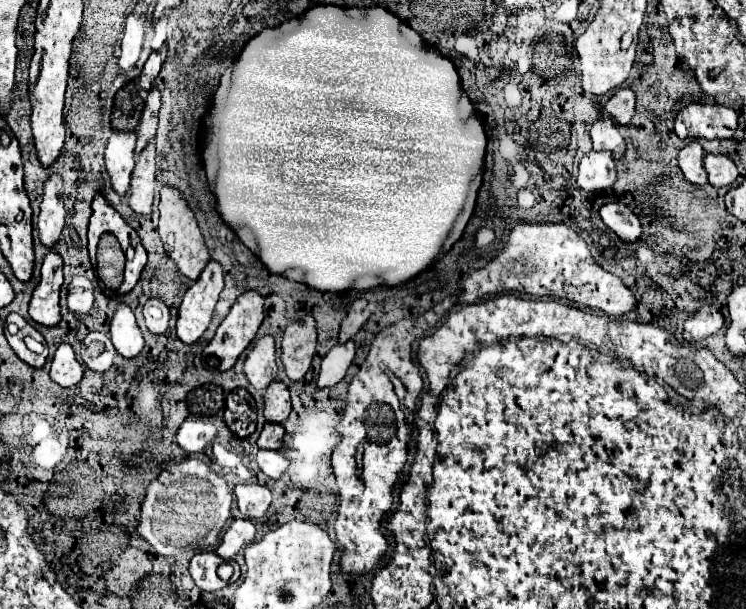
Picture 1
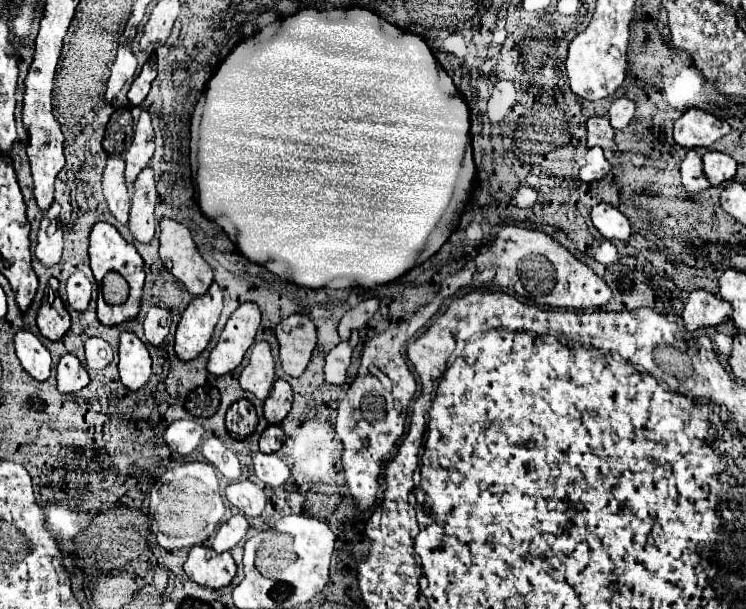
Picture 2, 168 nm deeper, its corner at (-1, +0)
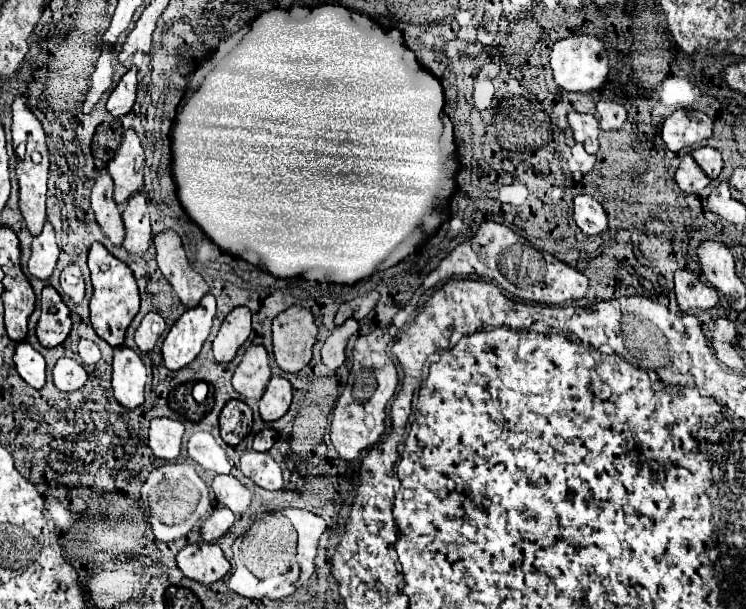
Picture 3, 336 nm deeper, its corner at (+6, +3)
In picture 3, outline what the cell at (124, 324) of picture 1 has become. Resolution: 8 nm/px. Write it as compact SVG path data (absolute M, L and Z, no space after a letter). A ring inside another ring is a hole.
M122 346L114 348L114 372L112 372L112 390L114 398L128 410L134 410L144 404L144 386L146 386L146 366L138 352Z

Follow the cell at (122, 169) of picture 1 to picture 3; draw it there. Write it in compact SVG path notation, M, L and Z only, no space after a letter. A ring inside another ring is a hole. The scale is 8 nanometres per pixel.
M102 170L94 182L90 204L94 210L94 218L100 224L102 232L112 240L114 246L122 246L124 240L124 224L122 224L122 214L118 204L114 204L112 198L112 180L106 170Z

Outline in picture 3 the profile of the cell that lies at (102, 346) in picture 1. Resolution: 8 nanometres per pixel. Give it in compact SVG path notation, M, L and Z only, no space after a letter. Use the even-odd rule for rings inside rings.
M84 338L78 342L78 354L82 358L82 364L96 364L100 360L98 346L90 340L84 340Z

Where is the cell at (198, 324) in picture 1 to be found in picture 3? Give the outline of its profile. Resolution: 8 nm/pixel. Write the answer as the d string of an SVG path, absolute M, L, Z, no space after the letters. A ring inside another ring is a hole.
M206 294L196 308L186 310L178 318L162 344L162 358L168 370L180 370L200 354L210 334L214 314L216 300L212 294Z

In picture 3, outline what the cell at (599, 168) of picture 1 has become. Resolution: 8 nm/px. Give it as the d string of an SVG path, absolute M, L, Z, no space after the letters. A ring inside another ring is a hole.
M582 144L572 146L572 156L568 158L568 166L572 172L590 172L594 168L596 158L588 152L584 152Z

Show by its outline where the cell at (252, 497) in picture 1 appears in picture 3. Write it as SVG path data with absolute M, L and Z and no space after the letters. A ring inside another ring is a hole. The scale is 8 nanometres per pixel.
M216 476L212 482L212 490L214 490L216 502L224 504L236 514L246 512L252 498L250 490L242 482L238 482L234 476Z

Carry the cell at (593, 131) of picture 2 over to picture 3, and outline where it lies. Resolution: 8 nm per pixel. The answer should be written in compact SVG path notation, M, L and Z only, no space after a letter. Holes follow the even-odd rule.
M568 112L568 126L572 128L574 140L584 146L588 154L598 152L598 120L592 114L580 114L580 112Z

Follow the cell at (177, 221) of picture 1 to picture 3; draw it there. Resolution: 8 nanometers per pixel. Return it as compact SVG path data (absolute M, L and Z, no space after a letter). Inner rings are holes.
M162 232L154 238L154 246L158 252L158 266L178 294L180 302L186 308L196 308L202 296L208 294L208 284L198 272L190 268L180 236L176 232Z

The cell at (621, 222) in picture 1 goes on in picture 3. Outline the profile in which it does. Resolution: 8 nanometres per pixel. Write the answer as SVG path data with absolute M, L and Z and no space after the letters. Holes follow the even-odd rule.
M588 194L574 198L574 222L584 234L600 234L608 228L608 216L598 200Z

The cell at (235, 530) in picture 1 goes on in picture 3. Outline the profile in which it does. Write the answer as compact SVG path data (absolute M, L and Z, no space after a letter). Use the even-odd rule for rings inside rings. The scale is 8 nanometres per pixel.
M220 508L214 510L214 514L202 524L200 528L200 536L204 538L204 542L216 542L220 536L224 536L228 532L228 528L234 524L234 512L228 508Z

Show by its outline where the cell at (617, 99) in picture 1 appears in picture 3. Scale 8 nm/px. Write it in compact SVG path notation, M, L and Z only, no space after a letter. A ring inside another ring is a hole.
M600 100L598 106L598 120L602 130L618 130L626 122L626 108L612 100Z

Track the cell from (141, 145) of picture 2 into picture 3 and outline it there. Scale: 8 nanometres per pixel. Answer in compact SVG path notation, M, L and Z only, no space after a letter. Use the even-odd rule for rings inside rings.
M134 130L124 132L124 140L114 156L108 162L106 170L114 180L114 202L124 204L130 196L142 192L144 188L144 150L140 146L140 138Z

